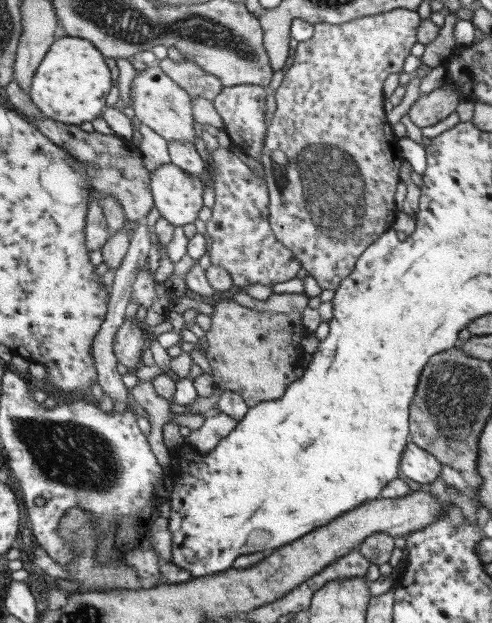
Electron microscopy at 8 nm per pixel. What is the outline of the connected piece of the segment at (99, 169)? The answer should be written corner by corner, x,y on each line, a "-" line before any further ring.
47,116
42,121
33,119
33,124
53,144
66,150
83,167
85,175
90,178
92,188
103,195
110,194
116,198
123,209
127,222
145,220
154,206
151,192
151,177
149,170
143,165
142,156
133,152
129,146
115,134
106,135
97,131
83,131
80,125
65,124

